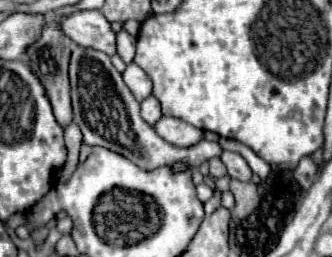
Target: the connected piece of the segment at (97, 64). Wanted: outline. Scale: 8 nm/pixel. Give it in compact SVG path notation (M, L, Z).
M76 46L70 58L70 86L72 86L72 110L74 122L84 134L84 144L102 146L124 158L132 160L144 170L156 170L168 166L176 172L198 170L202 162L208 162L222 154L218 142L200 140L200 144L188 148L176 148L162 140L156 130L140 116L140 104L122 80L122 74L110 64L104 52Z

